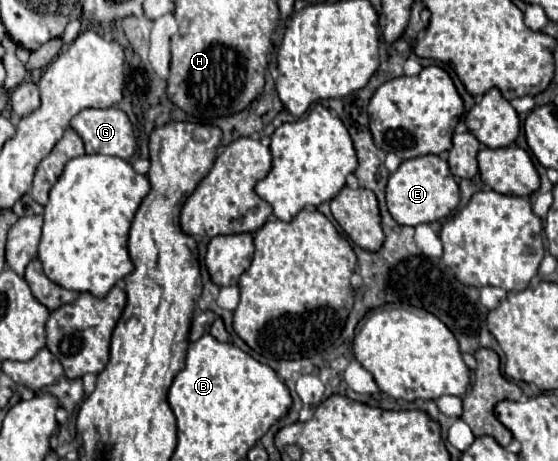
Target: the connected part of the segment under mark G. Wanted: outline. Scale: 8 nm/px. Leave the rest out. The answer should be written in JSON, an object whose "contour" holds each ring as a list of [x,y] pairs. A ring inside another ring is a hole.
{"contour":[[[119,107],[85,109],[71,119],[71,127],[81,135],[87,153],[129,159],[135,151],[131,121]]]}

